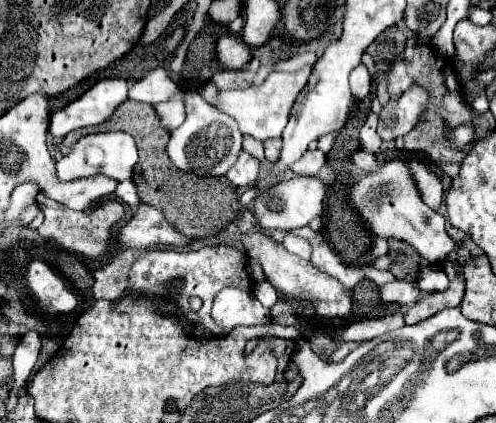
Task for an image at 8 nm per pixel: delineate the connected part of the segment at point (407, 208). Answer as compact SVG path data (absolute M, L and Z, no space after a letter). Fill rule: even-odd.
M391 160L371 174L359 172L357 176L361 178L351 184L349 200L355 204L355 210L363 216L363 222L371 228L371 232L375 232L375 236L403 240L431 264L441 264L447 260L449 252L455 248L455 242L447 234L445 218L419 200L419 192L415 192L411 174L407 172L407 164L403 160Z

